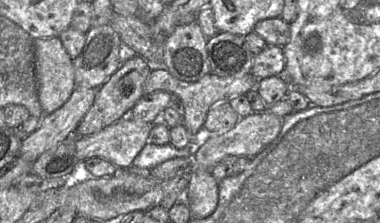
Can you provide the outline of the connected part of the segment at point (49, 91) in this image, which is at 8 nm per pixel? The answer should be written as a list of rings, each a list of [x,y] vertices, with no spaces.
[[[59,37],[34,40],[38,99],[45,114],[51,114],[70,98],[75,87],[73,59]]]

